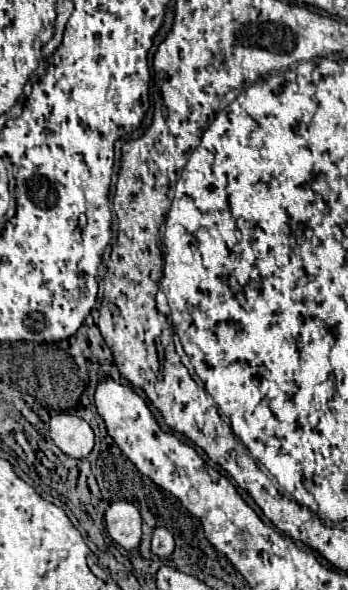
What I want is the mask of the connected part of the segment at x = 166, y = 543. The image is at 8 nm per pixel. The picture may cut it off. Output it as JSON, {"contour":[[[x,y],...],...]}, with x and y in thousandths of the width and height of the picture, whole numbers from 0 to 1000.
{"contour":[[[454,892],[437,905],[437,936],[460,946],[477,946],[500,936],[500,925],[500,908],[471,892]]]}

